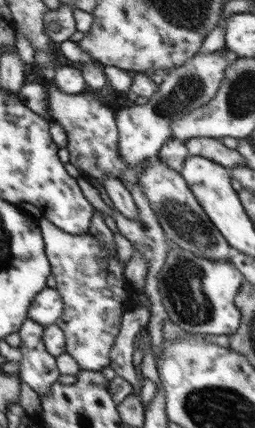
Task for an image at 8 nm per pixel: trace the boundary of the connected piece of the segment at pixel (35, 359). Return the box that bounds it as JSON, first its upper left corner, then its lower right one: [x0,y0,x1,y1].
[17,317,61,395]

